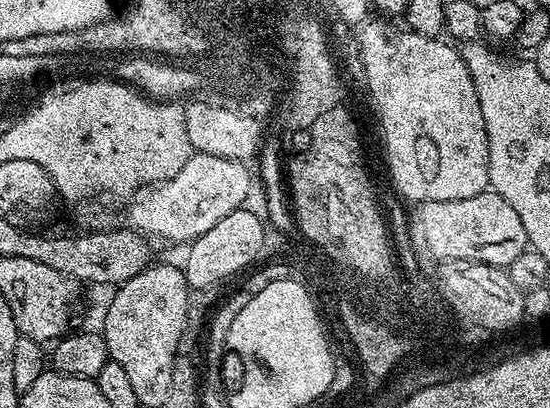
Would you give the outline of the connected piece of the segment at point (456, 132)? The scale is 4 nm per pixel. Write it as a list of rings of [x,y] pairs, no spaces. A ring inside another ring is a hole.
[[[378,20],[370,21],[370,30],[365,30],[365,43],[368,44],[368,64],[370,66],[369,99],[378,107],[378,114],[382,118],[384,133],[380,136],[380,142],[386,149],[386,166],[390,169],[390,178],[394,186],[410,201],[410,204],[420,202],[431,202],[432,200],[464,200],[487,189],[490,180],[490,153],[488,152],[488,136],[484,116],[480,112],[480,100],[476,96],[474,81],[470,79],[466,65],[462,60],[461,53],[450,46],[445,46],[445,41],[436,38],[425,38],[419,34],[412,33],[409,28],[402,30],[385,30]]]

